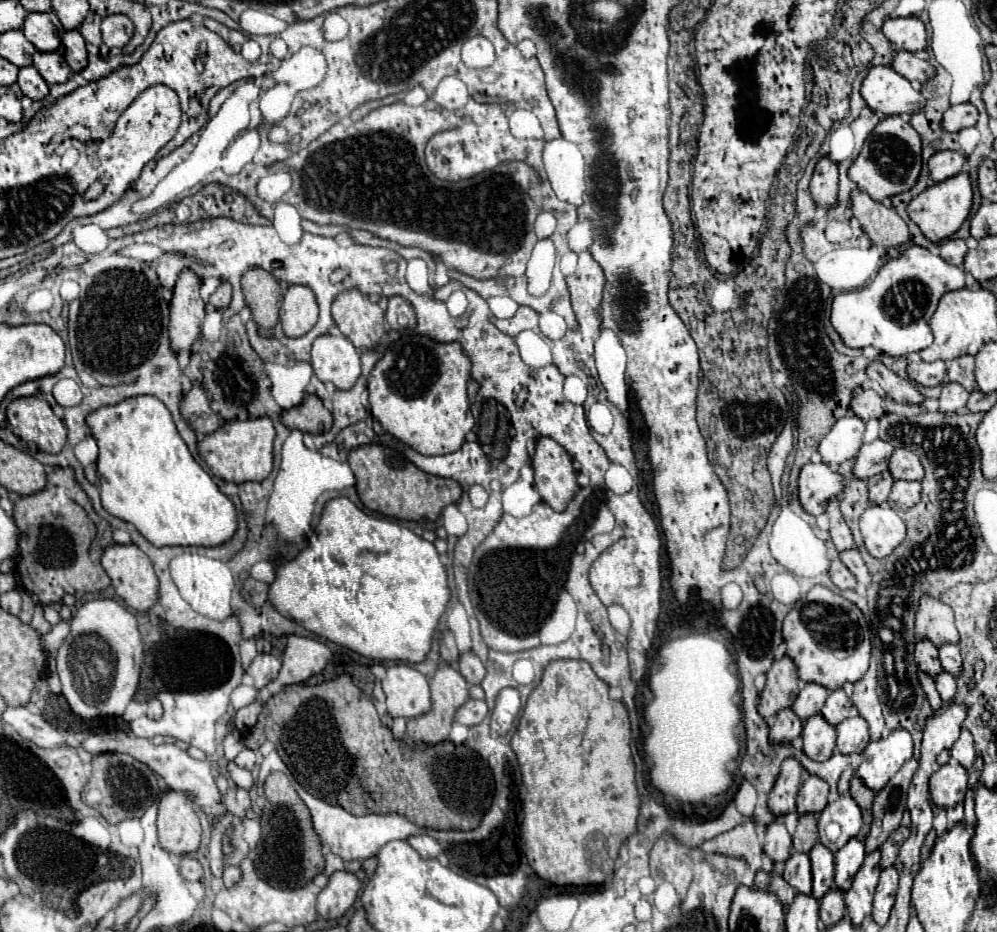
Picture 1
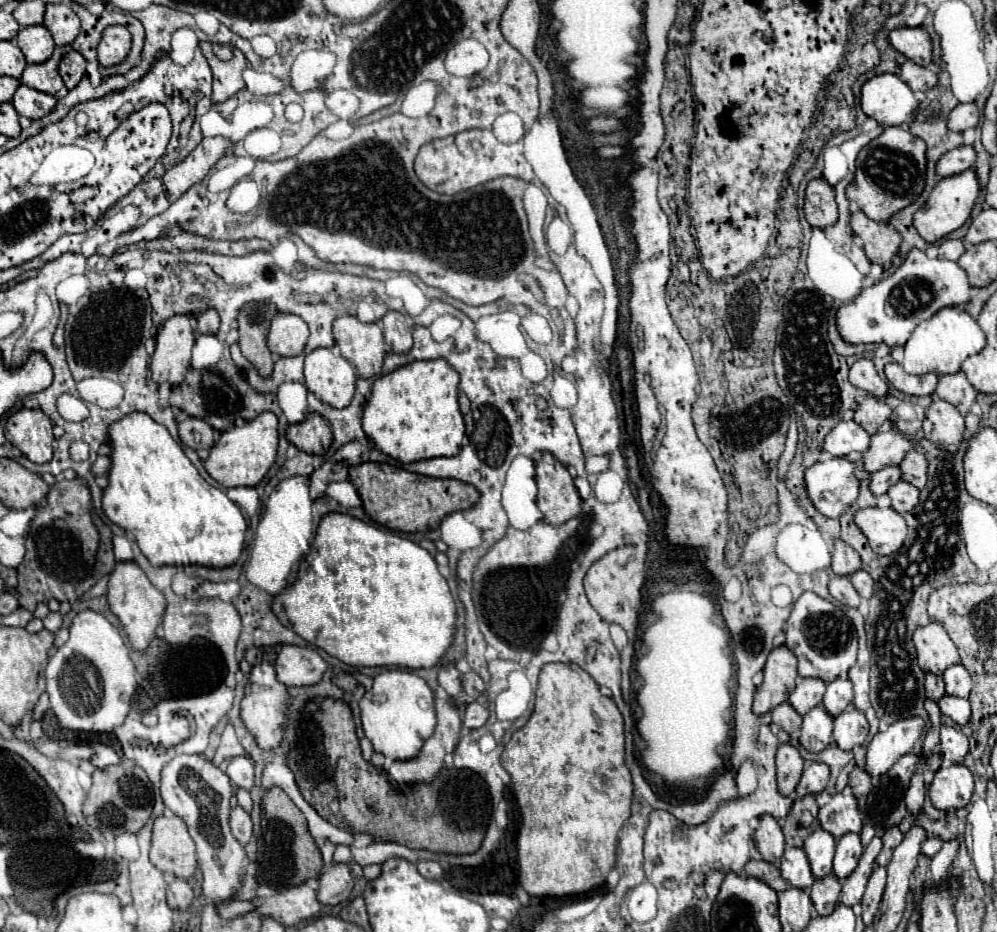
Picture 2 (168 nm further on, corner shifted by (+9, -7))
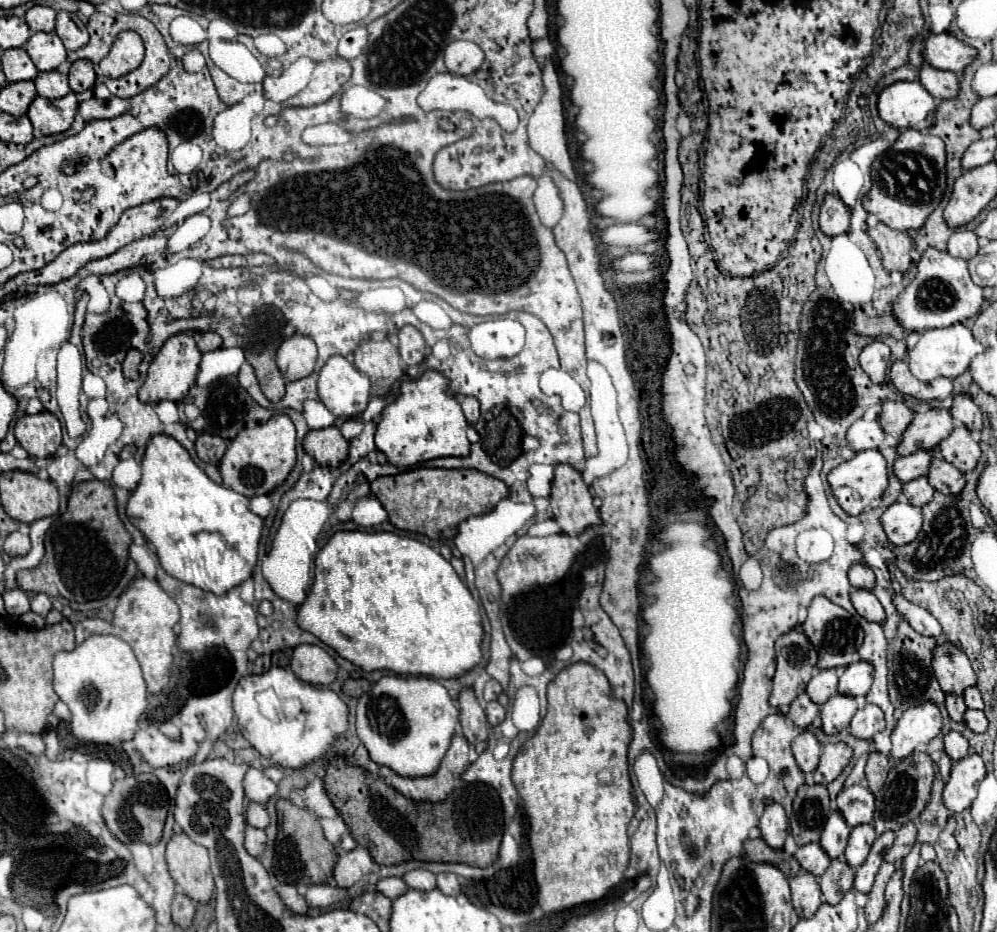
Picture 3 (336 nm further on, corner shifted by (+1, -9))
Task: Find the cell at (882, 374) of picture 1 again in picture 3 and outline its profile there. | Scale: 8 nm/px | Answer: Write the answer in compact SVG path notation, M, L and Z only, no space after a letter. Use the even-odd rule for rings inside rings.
M879 340L871 342L861 352L859 364L865 370L865 374L871 378L873 384L885 384L887 382L887 366L889 366L889 348Z

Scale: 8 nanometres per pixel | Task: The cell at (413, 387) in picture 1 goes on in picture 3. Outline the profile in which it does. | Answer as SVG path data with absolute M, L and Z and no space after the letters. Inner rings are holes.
M427 368L419 378L401 382L397 400L385 406L375 430L375 446L393 466L415 466L441 456L467 456L467 428L461 404L449 392L449 378Z

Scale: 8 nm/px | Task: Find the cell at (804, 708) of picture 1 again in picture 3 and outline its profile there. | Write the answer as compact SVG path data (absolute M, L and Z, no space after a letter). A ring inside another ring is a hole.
M819 670L807 684L805 692L819 706L827 702L831 696L837 694L837 670Z

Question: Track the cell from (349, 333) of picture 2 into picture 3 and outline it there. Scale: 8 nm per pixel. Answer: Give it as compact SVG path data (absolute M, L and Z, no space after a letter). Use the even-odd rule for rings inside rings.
M387 338L383 340L363 340L355 352L355 368L369 376L373 392L383 396L391 390L393 382L401 378L401 356L397 346L393 346Z

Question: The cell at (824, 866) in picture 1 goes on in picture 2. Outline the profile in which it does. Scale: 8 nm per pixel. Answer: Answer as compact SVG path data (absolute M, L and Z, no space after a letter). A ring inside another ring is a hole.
M817 828L803 846L809 862L811 862L811 870L815 878L827 876L833 872L833 854L835 854L835 838L823 830Z

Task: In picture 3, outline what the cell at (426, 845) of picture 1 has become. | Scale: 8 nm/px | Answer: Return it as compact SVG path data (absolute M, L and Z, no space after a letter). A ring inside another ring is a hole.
M439 874L439 876L437 876L437 888L439 888L443 894L449 894L449 896L457 896L457 894L461 892L455 874Z

